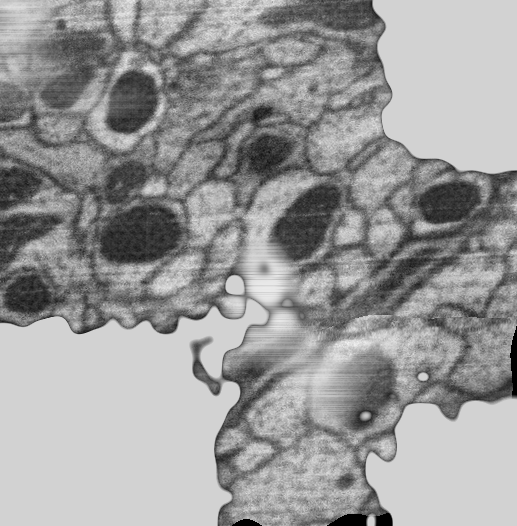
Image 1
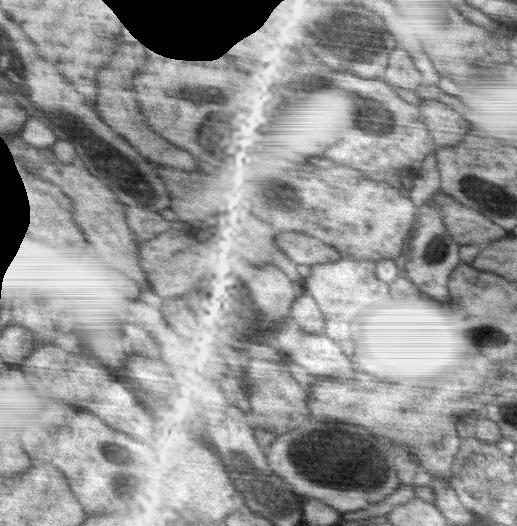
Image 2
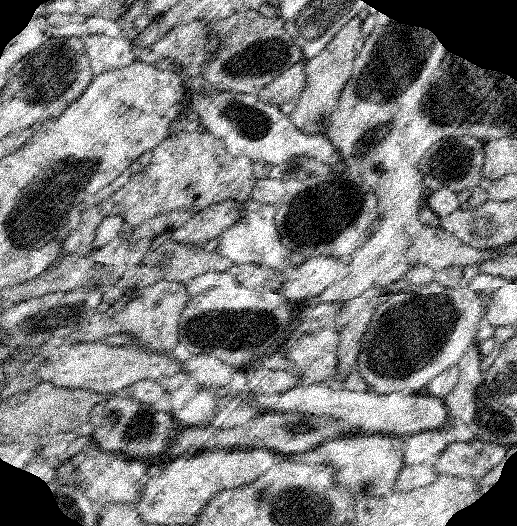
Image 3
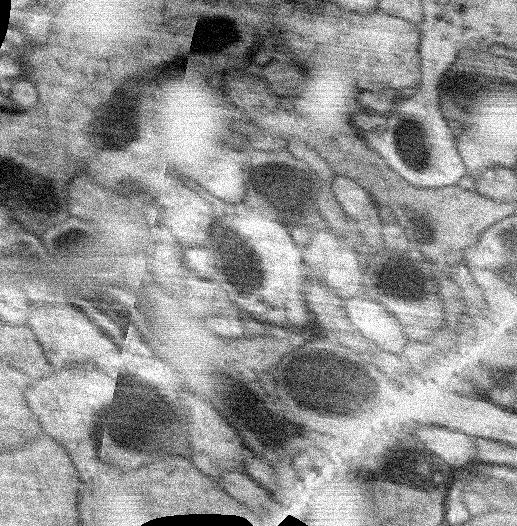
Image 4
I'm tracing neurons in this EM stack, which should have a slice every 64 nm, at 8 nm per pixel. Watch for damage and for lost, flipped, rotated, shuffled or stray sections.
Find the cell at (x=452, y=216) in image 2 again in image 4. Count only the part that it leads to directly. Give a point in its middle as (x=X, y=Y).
(x=501, y=186)

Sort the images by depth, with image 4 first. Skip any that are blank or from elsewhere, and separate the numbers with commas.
4, 1, 3, 2

